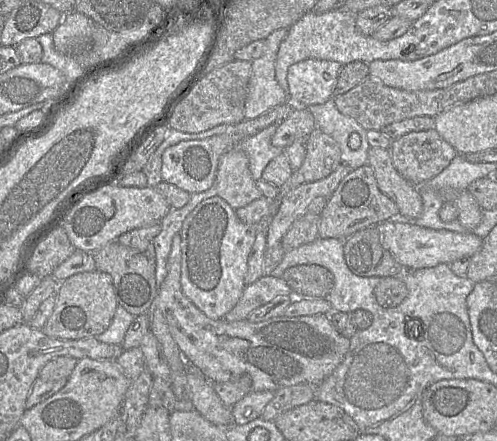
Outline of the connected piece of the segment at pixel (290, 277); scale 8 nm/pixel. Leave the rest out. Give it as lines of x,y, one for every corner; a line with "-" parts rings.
316,264
290,267
281,277
290,286
295,297
327,298
334,285
332,273

